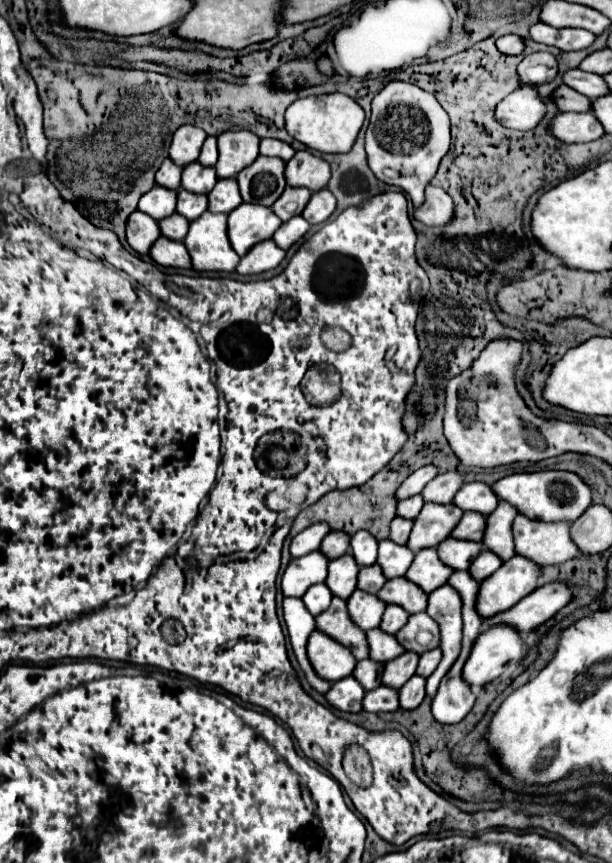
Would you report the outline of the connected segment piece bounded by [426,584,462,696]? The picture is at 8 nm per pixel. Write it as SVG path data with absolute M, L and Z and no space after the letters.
M448 584L440 586L436 592L428 596L428 616L438 622L440 626L440 650L442 660L432 676L426 680L426 696L434 696L442 676L454 664L460 654L460 640L462 640L462 620L460 620L460 596L448 588Z

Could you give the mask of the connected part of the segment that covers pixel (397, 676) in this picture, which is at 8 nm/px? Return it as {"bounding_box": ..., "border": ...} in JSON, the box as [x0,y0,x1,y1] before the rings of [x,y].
{"bounding_box":[382,652,418,690],"border":[[[404,652],[396,660],[390,660],[390,664],[384,664],[382,684],[394,690],[402,688],[402,684],[414,676],[416,664],[418,664],[418,656],[412,656],[412,652]]]}

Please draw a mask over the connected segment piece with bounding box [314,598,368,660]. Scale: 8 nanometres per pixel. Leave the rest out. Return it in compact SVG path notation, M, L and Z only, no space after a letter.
M332 598L332 604L326 612L318 614L316 618L316 630L330 636L332 640L340 642L346 646L356 660L368 658L368 642L366 642L366 632L360 632L352 620L348 620L348 610L344 600Z

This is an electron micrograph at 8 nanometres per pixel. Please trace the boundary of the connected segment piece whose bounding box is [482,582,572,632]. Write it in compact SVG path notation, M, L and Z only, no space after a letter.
M550 582L536 588L516 606L500 612L488 620L482 620L482 628L492 628L498 624L510 626L516 632L530 632L550 620L560 608L572 600L572 590L564 582Z

